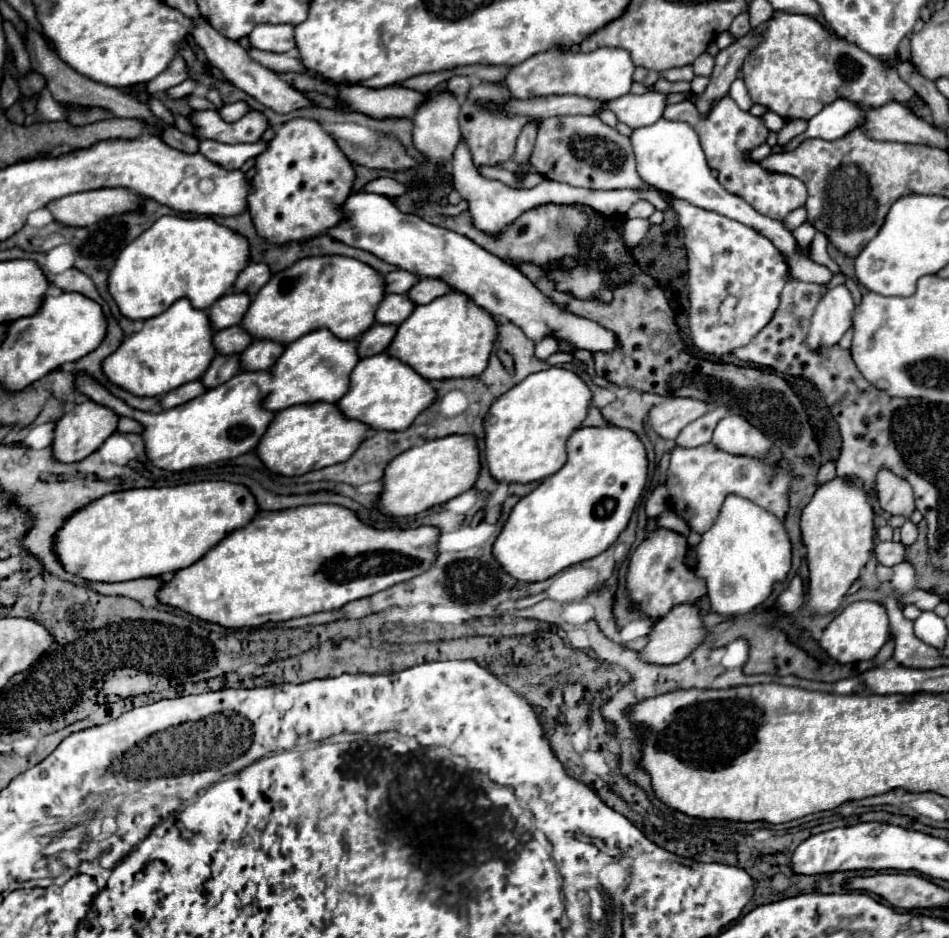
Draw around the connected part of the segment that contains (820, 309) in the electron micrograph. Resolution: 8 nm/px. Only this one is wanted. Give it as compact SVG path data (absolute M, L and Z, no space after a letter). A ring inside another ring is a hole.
M845 285L829 289L811 317L807 345L811 345L811 349L835 345L843 337L843 333L851 327L853 309L855 303Z

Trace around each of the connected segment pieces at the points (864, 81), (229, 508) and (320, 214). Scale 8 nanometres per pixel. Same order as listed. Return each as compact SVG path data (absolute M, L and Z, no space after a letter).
M775 11L769 19L763 43L753 49L743 63L743 79L751 101L761 103L781 117L811 119L835 99L849 99L859 105L901 103L921 119L931 121L931 111L921 97L897 75L895 67L861 51L857 45L829 35L819 21L809 15Z
M199 481L199 483L185 483L185 485L175 485L175 487L149 487L149 489L129 489L129 491L119 491L119 493L109 493L97 501L93 501L91 505L87 505L85 509L77 511L65 525L63 529L57 533L55 537L55 551L61 557L65 569L69 573L75 573L87 581L131 581L131 579L141 579L141 577L159 577L165 573L175 573L179 569L185 569L187 565L193 565L195 561L199 561L199 557L203 557L203 553L207 553L207 549L213 549L215 545L219 545L219 541L223 541L223 537L227 533L233 533L235 529L241 529L243 525L247 525L247 521L251 521L251 517L255 517L259 513L257 507L257 499L253 497L253 493L249 491L249 487L245 485L237 485L237 483L229 483L229 481Z
M295 117L283 123L277 129L275 139L269 143L267 151L257 157L257 175L253 177L253 193L249 195L249 215L257 227L257 233L269 243L287 243L287 241L305 241L319 233L325 233L329 227L337 225L343 217L341 205L353 189L355 171L347 157L337 147L335 139L321 129L321 125L307 117Z

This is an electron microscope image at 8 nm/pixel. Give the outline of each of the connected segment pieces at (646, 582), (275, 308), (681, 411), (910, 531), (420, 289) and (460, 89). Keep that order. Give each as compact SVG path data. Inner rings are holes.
M659 527L653 537L647 537L631 555L627 571L627 589L633 597L633 605L653 619L661 619L675 605L695 603L707 593L707 585L695 577L695 571L685 565L687 539L675 531Z
M321 255L321 257L305 257L295 265L275 273L269 283L255 295L245 317L243 327L249 329L259 339L273 339L277 343L291 343L311 331L329 329L339 339L357 339L371 325L375 325L375 305L385 297L385 279L379 271L369 267L367 263L343 257L343 255Z
M689 397L673 399L669 403L655 405L651 409L647 421L663 439L675 439L685 425L699 419L709 409L711 409L711 405L705 401L699 401L699 399L689 399Z
M905 521L905 525L901 527L901 543L903 545L911 545L917 539L917 525L911 521Z
M421 277L411 287L411 291L407 295L409 295L409 299L415 305L425 305L425 303L431 303L433 299L445 295L447 291L451 291L451 287L449 285L443 285L443 281L435 281L435 279L429 279L429 277Z
M451 77L451 79L447 81L447 89L449 89L449 91L453 91L461 101L465 99L465 95L467 95L469 87L471 87L471 83L469 83L469 79L467 79L467 77Z

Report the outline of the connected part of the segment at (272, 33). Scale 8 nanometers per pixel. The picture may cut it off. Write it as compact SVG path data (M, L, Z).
M263 23L253 29L249 35L249 41L255 49L271 51L271 53L287 53L295 49L295 37L293 37L293 25L271 25Z

